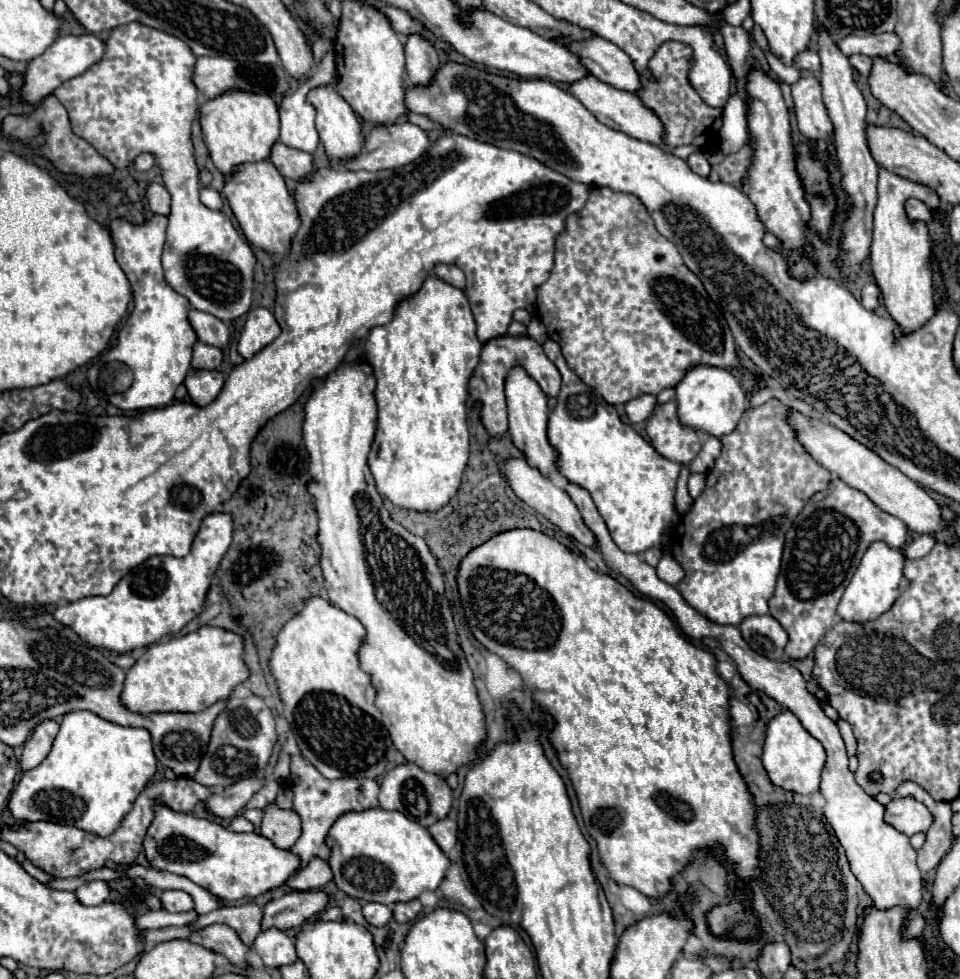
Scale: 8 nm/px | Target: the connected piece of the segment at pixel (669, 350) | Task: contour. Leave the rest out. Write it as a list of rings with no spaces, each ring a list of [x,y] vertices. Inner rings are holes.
[[[592,188],[590,190],[590,198],[588,198],[584,210],[578,212],[578,214],[572,214],[566,220],[566,230],[562,234],[558,234],[558,238],[556,238],[554,268],[550,272],[550,278],[538,288],[536,308],[538,308],[540,320],[548,328],[550,338],[556,344],[560,344],[568,368],[582,382],[592,386],[612,406],[624,404],[624,402],[628,402],[628,400],[632,400],[640,394],[654,394],[656,396],[664,388],[674,388],[676,382],[680,382],[680,378],[684,376],[684,370],[688,370],[688,366],[692,366],[692,362],[704,362],[704,364],[720,366],[720,368],[732,368],[732,366],[738,364],[736,344],[734,344],[734,338],[730,334],[730,328],[726,326],[726,320],[724,320],[722,312],[710,300],[710,296],[706,294],[706,290],[704,290],[702,282],[696,278],[696,274],[688,270],[688,266],[684,264],[684,260],[682,260],[680,252],[676,250],[676,246],[656,230],[652,216],[648,214],[648,210],[640,202],[640,198],[636,198],[634,194],[614,192],[614,190],[608,190],[608,188]]]

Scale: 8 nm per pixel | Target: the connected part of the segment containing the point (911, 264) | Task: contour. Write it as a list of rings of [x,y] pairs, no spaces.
[[[884,168],[878,176],[878,206],[874,210],[874,236],[872,236],[872,274],[882,292],[886,312],[896,322],[902,334],[916,332],[922,328],[934,314],[934,290],[932,290],[932,270],[928,264],[930,258],[930,236],[924,222],[910,222],[904,212],[904,200],[918,198],[930,208],[938,208],[940,200],[934,190],[898,178]]]

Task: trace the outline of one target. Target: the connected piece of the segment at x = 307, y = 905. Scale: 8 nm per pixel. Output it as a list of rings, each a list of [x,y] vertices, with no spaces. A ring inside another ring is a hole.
[[[292,890],[280,898],[272,898],[264,906],[262,930],[272,926],[280,930],[288,930],[294,926],[302,926],[310,916],[318,914],[332,902],[332,896],[324,890]]]

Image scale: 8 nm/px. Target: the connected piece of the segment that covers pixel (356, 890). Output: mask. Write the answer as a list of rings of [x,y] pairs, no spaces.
[[[368,808],[362,812],[346,812],[342,814],[330,828],[326,836],[326,844],[330,848],[328,864],[334,874],[334,884],[356,900],[394,904],[418,898],[424,890],[436,890],[450,866],[446,854],[436,846],[432,836],[424,826],[414,820],[408,820],[400,812],[388,812],[382,808]]]

